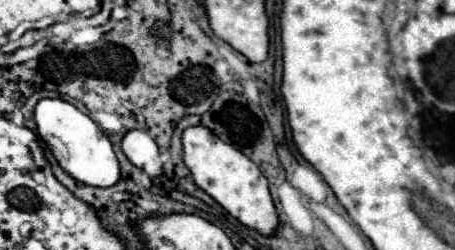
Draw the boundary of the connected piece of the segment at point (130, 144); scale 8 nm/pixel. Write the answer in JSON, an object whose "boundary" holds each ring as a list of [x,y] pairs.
{"boundary":[[[141,129],[127,131],[121,139],[121,147],[127,159],[139,169],[143,169],[149,177],[159,177],[159,173],[163,173],[161,159],[159,159],[159,147],[145,131]]]}

